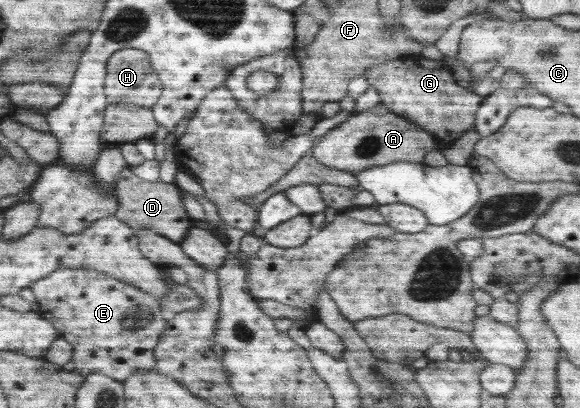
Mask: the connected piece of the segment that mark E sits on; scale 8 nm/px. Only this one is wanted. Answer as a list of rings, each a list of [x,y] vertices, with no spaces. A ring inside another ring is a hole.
[[[83,266],[57,269],[29,287],[40,315],[52,321],[59,336],[72,344],[72,362],[78,373],[103,373],[123,383],[135,371],[155,369],[154,348],[167,320],[144,290]]]

